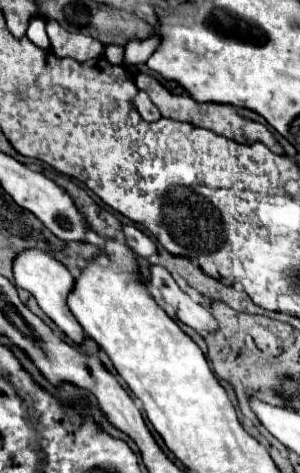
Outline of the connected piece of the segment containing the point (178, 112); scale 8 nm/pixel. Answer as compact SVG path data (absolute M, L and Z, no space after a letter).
M144 72L136 74L136 76L134 76L134 82L136 82L136 86L138 86L140 90L144 90L144 92L150 96L150 100L158 106L160 114L166 116L166 118L174 118L174 120L180 120L180 122L190 122L190 124L194 124L194 126L212 130L212 132L216 132L216 134L220 134L220 136L232 138L232 140L236 140L236 142L240 142L240 144L262 142L262 144L266 144L274 154L282 154L282 152L284 152L282 146L278 144L278 140L274 138L274 134L272 134L264 124L240 116L240 114L236 112L236 106L218 104L218 102L196 102L196 100L194 100L192 96L188 96L188 94L174 94L174 92L170 92L166 86L162 86L154 76L144 74Z

